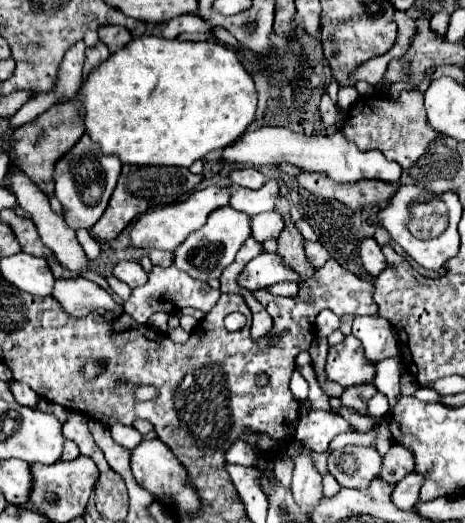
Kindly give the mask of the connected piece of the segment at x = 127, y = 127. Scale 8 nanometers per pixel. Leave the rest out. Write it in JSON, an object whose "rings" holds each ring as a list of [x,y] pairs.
{"rings":[[[157,36],[133,38],[121,50],[113,52],[105,62],[101,62],[101,66],[97,66],[93,72],[89,72],[89,76],[83,80],[83,84],[79,88],[77,102],[85,110],[83,122],[85,122],[87,136],[95,144],[99,144],[99,148],[105,156],[119,156],[119,160],[123,164],[133,164],[133,166],[185,166],[185,168],[189,168],[195,160],[203,160],[207,154],[227,148],[253,122],[255,108],[257,108],[257,90],[255,90],[253,78],[239,62],[237,52],[229,46],[225,46],[225,48],[223,46],[225,44],[219,44],[219,42],[181,42],[181,40],[165,40],[165,38],[157,38]]]}

